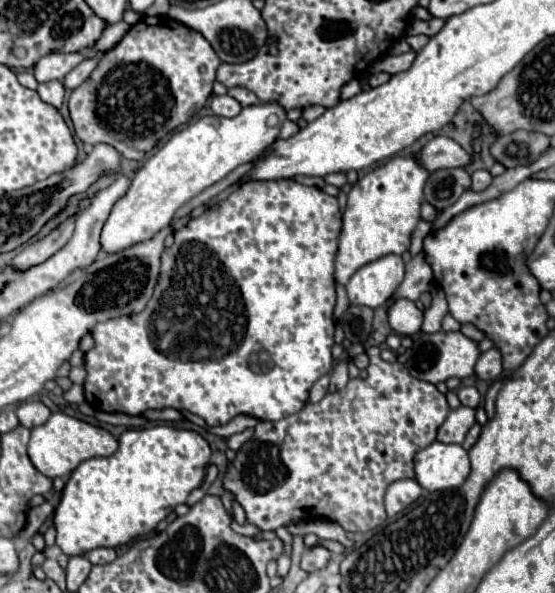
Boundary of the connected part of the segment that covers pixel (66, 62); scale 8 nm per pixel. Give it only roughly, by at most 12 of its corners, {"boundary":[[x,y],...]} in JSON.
{"boundary":[[49,53],[35,63],[39,83],[61,81],[87,53]]}

